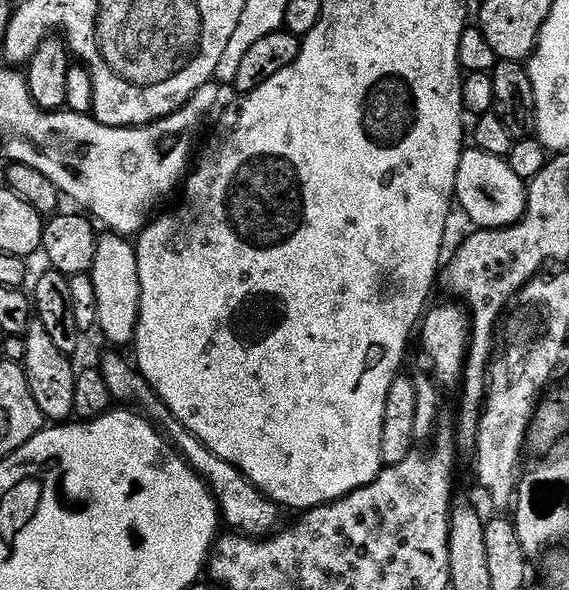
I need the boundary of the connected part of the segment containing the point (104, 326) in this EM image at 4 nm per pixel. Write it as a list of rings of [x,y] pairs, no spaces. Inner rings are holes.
[[[117,233],[99,234],[96,253],[92,253],[92,265],[88,274],[96,289],[97,330],[102,330],[103,337],[110,342],[107,344],[129,344],[134,338],[134,326],[140,305],[138,258],[134,252],[133,242],[127,236]]]

